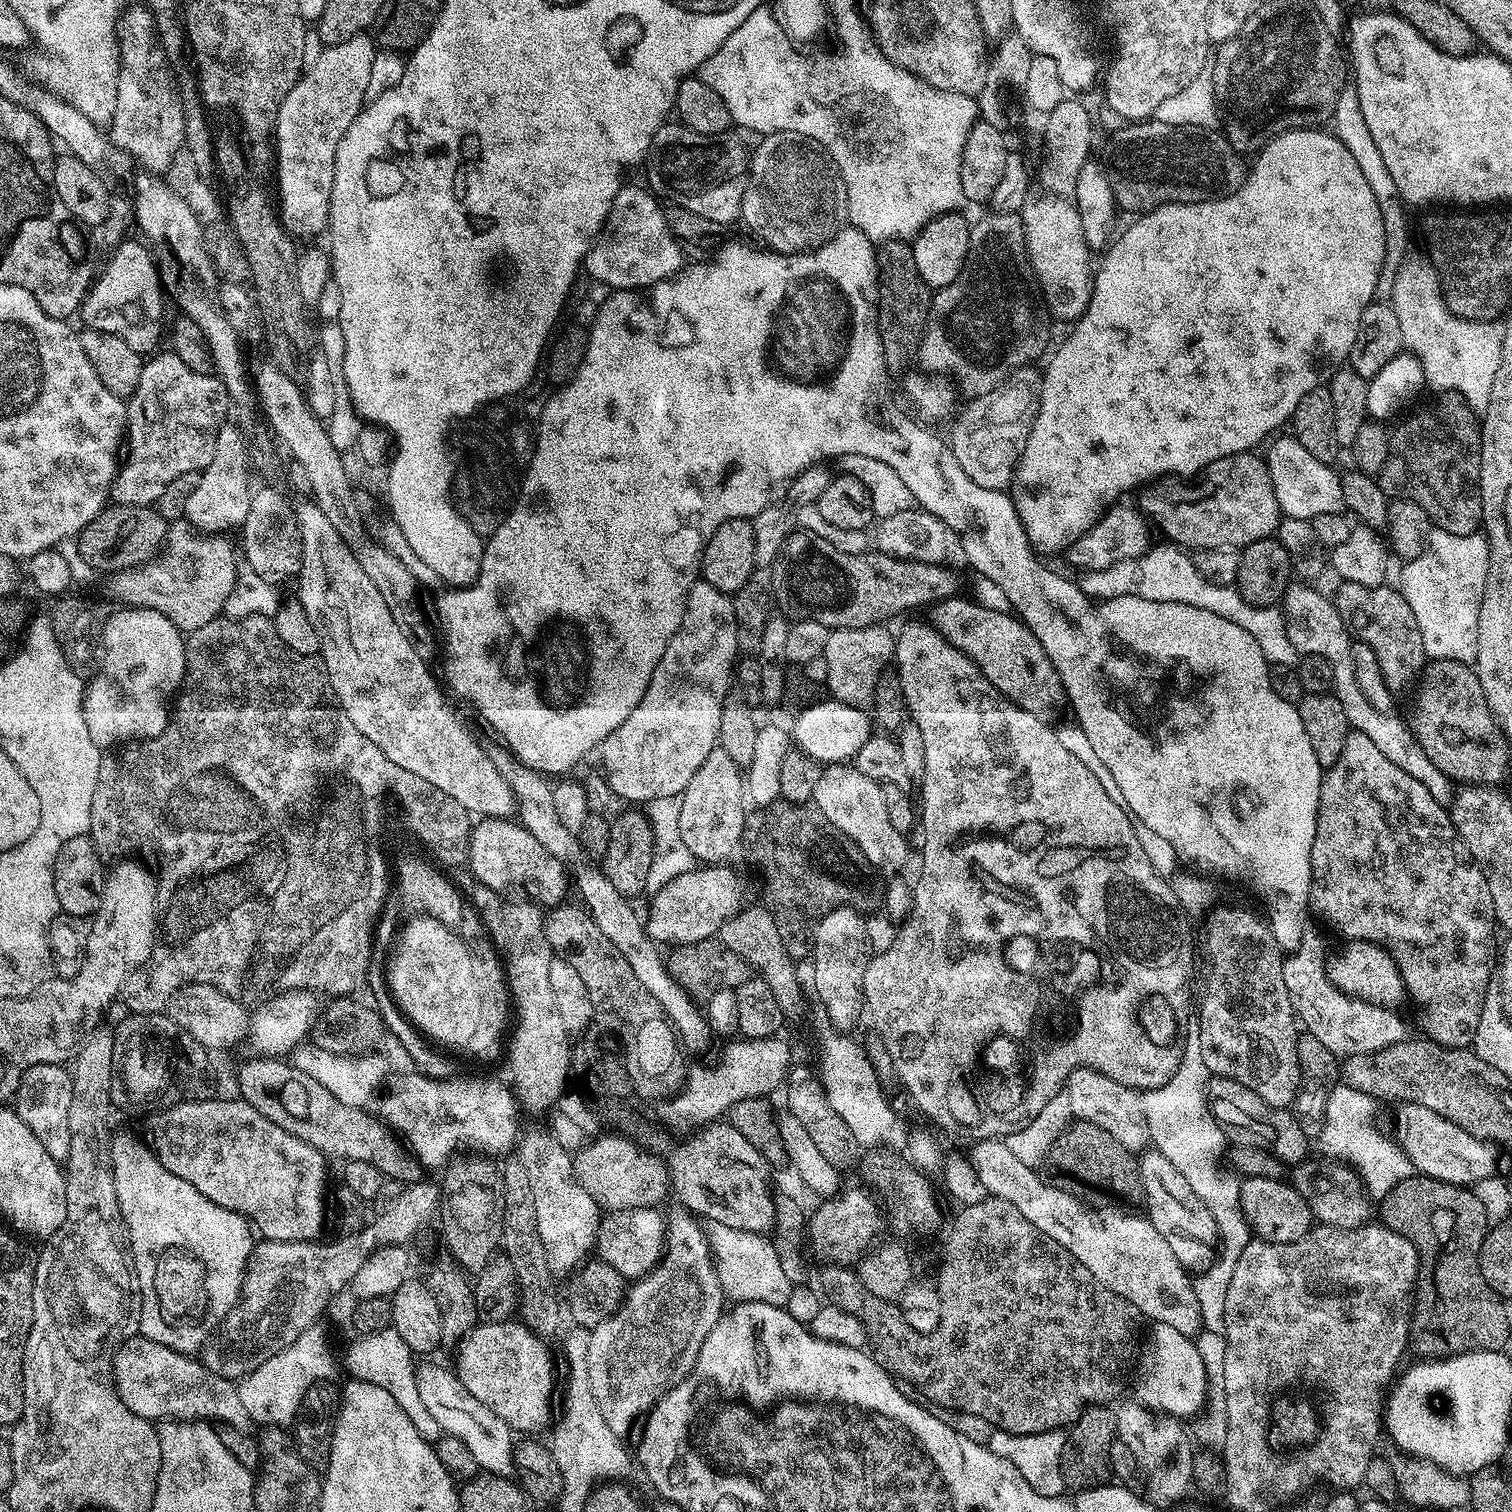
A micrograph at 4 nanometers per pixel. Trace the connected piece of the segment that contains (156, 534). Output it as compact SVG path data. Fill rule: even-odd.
M152 506L105 507L80 531L80 556L90 567L109 574L141 568L160 555L168 539L168 525Z

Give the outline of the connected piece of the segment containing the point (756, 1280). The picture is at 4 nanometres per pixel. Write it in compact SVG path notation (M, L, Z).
M709 1223L706 1228L708 1244L713 1259L716 1261L716 1273L725 1297L736 1304L746 1302L766 1302L770 1306L785 1307L793 1289L790 1278L782 1270L782 1262L778 1262L778 1250L775 1243L767 1235L746 1230L734 1230L734 1226L722 1226Z

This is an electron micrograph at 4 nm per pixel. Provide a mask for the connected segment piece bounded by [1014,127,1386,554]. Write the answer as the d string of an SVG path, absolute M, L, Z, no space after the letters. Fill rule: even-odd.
M1293 127L1292 131L1284 132L1281 136L1275 136L1274 139L1267 141L1264 147L1260 149L1255 160L1256 165L1253 168L1251 165L1244 185L1234 194L1224 196L1220 200L1207 200L1197 204L1167 204L1166 206L1158 206L1153 212L1137 215L1133 219L1136 221L1120 237L1117 235L1103 253L1103 256L1105 255L1104 261L1098 264L1098 267L1095 269L1092 281L1092 297L1085 308L1085 312L1071 325L1072 333L1065 338L1064 345L1056 353L1054 353L1055 351L1051 353L1051 356L1053 356L1052 361L1048 364L1048 369L1043 369L1042 383L1040 385L1040 409L1036 415L1036 421L1032 423L1028 445L1023 455L1020 456L1018 471L1014 477L1016 509L1020 515L1020 520L1024 524L1028 541L1032 543L1037 553L1063 553L1086 530L1092 528L1107 509L1113 507L1123 497L1120 496L1123 492L1128 492L1131 488L1137 487L1136 489L1139 489L1151 481L1170 475L1191 478L1206 466L1210 466L1218 458L1226 458L1230 454L1238 454L1239 452L1253 451L1257 447L1255 444L1262 443L1261 445L1263 445L1273 435L1271 432L1279 424L1287 425L1291 421L1298 402L1302 402L1302 398L1306 398L1306 394L1310 394L1310 390L1323 385L1331 377L1333 371L1347 361L1350 350L1354 346L1354 338L1358 338L1358 322L1362 322L1362 310L1366 310L1366 306L1370 306L1377 299L1376 287L1380 284L1380 276L1383 277L1385 275L1386 226L1382 224L1382 210L1374 198L1374 193L1370 191L1370 185L1366 182L1358 162L1354 162L1354 158L1350 155L1350 150L1346 150L1342 146L1340 139L1331 131Z

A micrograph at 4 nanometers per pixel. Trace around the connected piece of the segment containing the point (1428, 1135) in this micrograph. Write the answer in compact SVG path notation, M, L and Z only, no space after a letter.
M1402 1104L1396 1111L1395 1143L1419 1175L1429 1176L1442 1182L1476 1186L1480 1180L1491 1177L1497 1170L1493 1145L1466 1134L1454 1122L1426 1110L1426 1106Z

